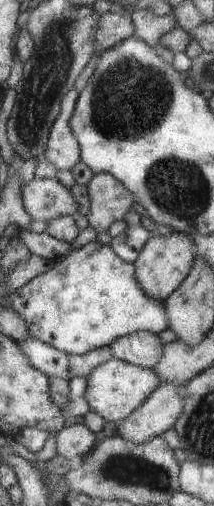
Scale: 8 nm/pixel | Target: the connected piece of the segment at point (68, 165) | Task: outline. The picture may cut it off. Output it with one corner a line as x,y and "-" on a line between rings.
77,88
68,93
68,96
64,99
64,108
52,131
45,158
54,164
58,171
71,171
84,159
80,139
72,126
72,119
76,115
81,94
82,91

